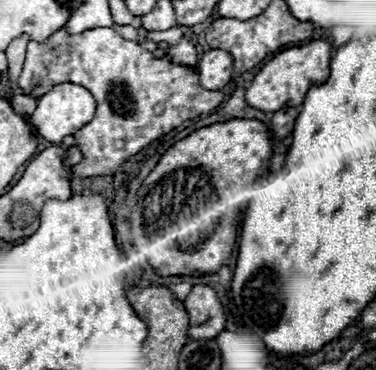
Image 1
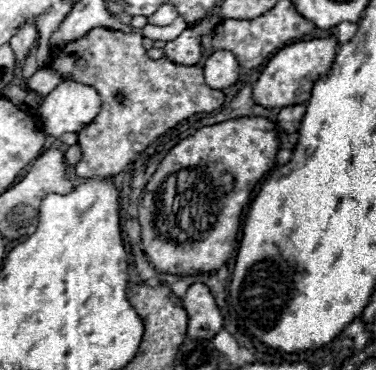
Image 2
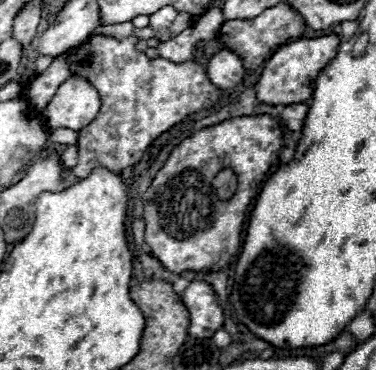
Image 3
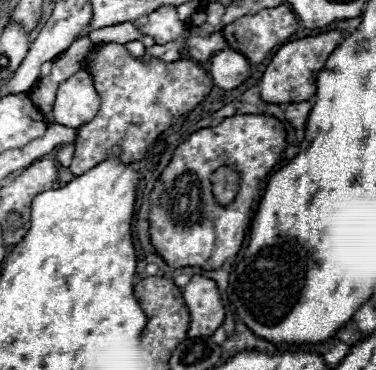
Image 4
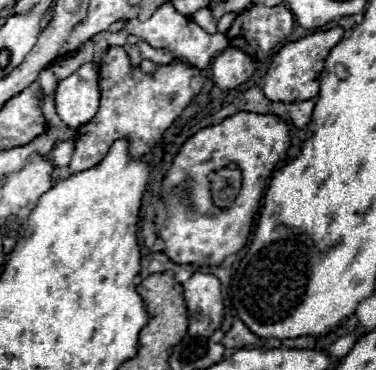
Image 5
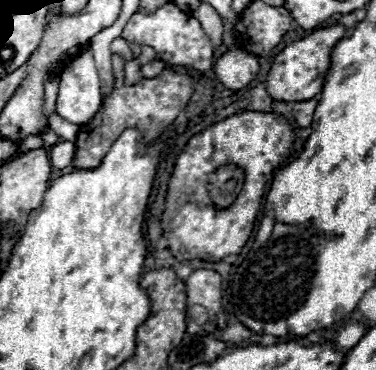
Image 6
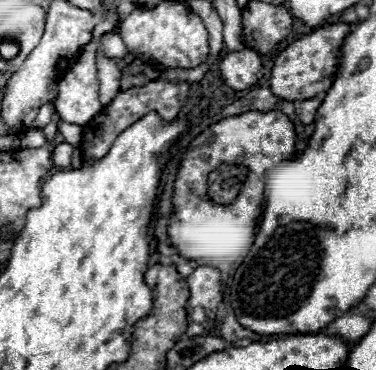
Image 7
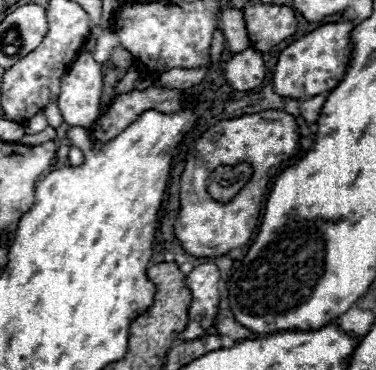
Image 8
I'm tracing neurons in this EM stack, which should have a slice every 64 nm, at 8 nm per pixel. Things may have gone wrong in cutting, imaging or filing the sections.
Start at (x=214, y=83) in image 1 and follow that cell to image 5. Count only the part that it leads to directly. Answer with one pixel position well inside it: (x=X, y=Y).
(x=233, y=69)

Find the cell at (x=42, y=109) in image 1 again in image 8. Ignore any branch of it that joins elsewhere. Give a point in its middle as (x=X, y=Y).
(x=81, y=87)

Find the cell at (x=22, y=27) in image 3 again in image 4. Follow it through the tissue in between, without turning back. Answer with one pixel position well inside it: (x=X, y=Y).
(x=29, y=11)

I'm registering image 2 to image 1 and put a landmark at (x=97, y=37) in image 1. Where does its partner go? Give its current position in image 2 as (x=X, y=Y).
(x=100, y=36)

